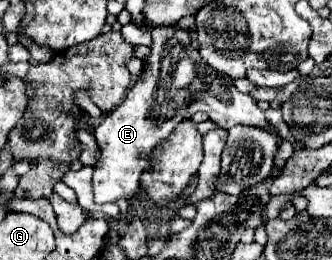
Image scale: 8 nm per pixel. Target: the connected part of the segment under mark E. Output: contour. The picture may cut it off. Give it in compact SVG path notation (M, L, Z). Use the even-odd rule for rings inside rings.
M158 25L152 27L150 33L150 55L144 59L140 77L126 99L94 129L94 137L102 149L92 179L96 203L114 203L116 199L130 199L136 195L140 175L150 167L154 145L166 139L180 121L190 119L190 115L198 111L206 111L222 129L248 125L278 135L250 95L240 93L232 85L232 79L210 69L202 61L200 53L192 49L192 39L186 29L180 29L178 25Z

